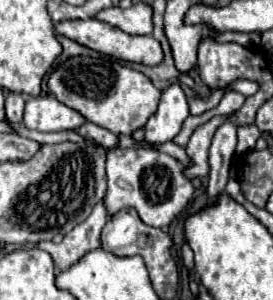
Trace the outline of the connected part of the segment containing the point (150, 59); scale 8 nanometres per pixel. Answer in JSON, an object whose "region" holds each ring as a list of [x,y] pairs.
{"region":[[[89,18],[89,20],[65,20],[65,22],[57,22],[55,24],[55,32],[81,44],[81,46],[87,46],[91,50],[97,50],[101,54],[107,54],[107,56],[113,56],[117,60],[125,60],[125,62],[139,62],[139,64],[147,64],[147,66],[155,66],[155,64],[161,64],[163,60],[163,50],[161,50],[161,44],[153,38],[153,36],[131,36],[131,34],[125,34],[123,30],[111,26],[111,24],[105,24],[97,18]]]}

